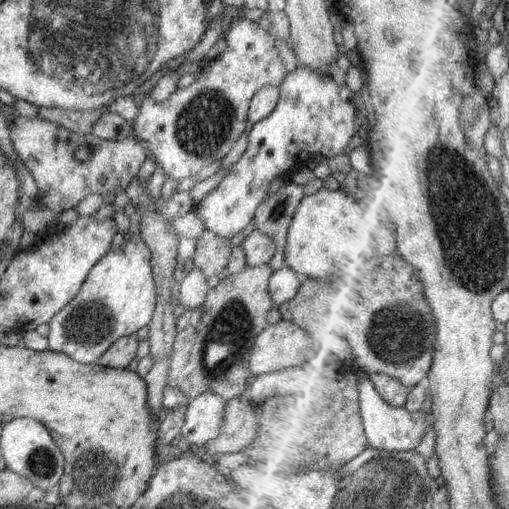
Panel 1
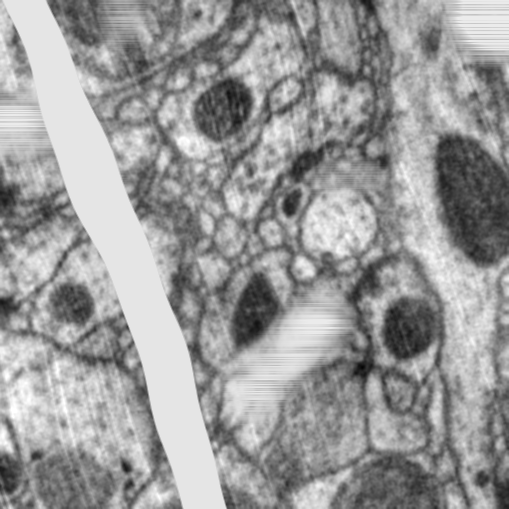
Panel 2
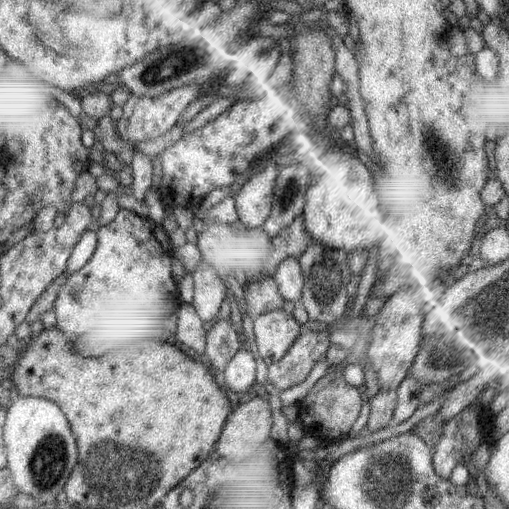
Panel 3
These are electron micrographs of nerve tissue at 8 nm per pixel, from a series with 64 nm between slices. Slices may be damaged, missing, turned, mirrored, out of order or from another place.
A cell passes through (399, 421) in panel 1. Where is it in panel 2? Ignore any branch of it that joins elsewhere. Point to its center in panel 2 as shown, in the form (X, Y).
(399, 433)

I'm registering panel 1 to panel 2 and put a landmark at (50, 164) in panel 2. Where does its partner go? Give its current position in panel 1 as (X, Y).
(76, 166)

